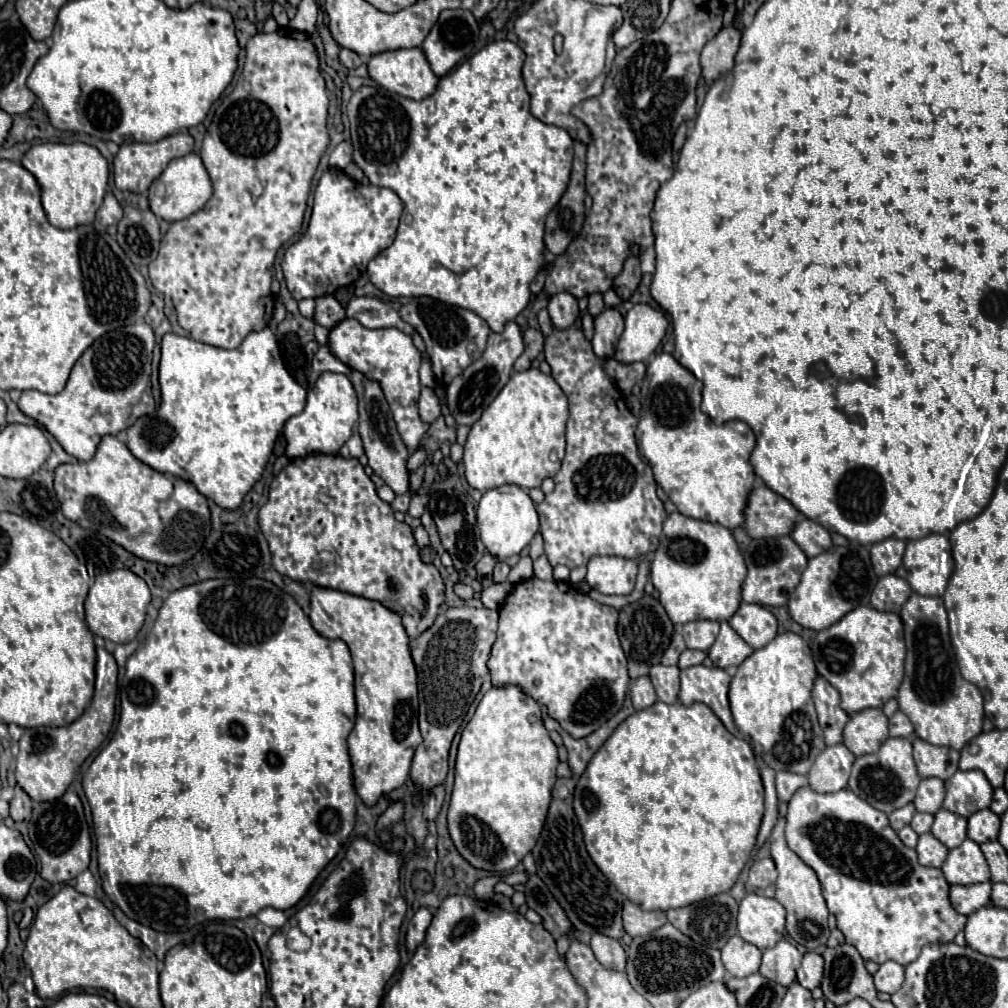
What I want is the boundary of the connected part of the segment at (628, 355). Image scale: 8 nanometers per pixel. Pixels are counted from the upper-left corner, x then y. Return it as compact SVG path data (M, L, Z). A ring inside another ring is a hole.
M635 305L625 315L625 331L617 343L615 359L621 363L647 361L667 331L667 319L649 305Z

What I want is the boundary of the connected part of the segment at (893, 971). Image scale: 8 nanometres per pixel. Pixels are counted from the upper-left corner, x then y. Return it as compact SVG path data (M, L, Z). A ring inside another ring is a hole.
M885 961L879 971L873 975L875 987L879 993L895 993L903 983L903 965L895 961Z

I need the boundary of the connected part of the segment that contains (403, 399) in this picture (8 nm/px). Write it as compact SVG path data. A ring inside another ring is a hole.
M343 319L329 331L329 349L331 353L345 363L347 367L367 375L367 379L377 381L383 387L385 399L391 407L393 419L397 423L397 431L403 437L403 443L415 451L427 433L429 425L419 421L417 413L417 399L421 391L419 383L419 365L421 365L421 351L413 345L413 339L391 327L391 329L367 329L355 319Z

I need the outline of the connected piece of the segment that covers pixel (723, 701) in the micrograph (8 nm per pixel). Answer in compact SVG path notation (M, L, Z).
M695 665L687 667L681 671L681 689L679 689L679 701L683 705L691 705L695 701L705 703L707 707L713 709L713 713L721 719L721 723L739 739L745 739L751 743L749 737L739 733L735 729L731 709L729 709L729 691L731 675L725 669L719 667L705 667L705 665Z

